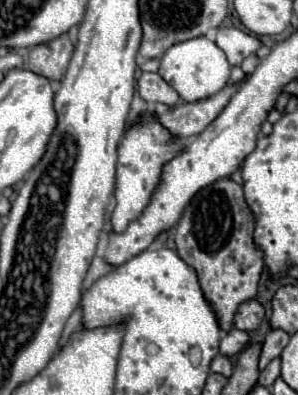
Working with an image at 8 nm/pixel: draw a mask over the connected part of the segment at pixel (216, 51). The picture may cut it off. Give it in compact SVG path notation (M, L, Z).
M195 37L183 43L171 45L165 51L161 59L161 69L159 69L159 75L179 93L183 101L189 101L189 103L221 91L229 83L229 73L231 73L231 65L225 53L207 37Z

